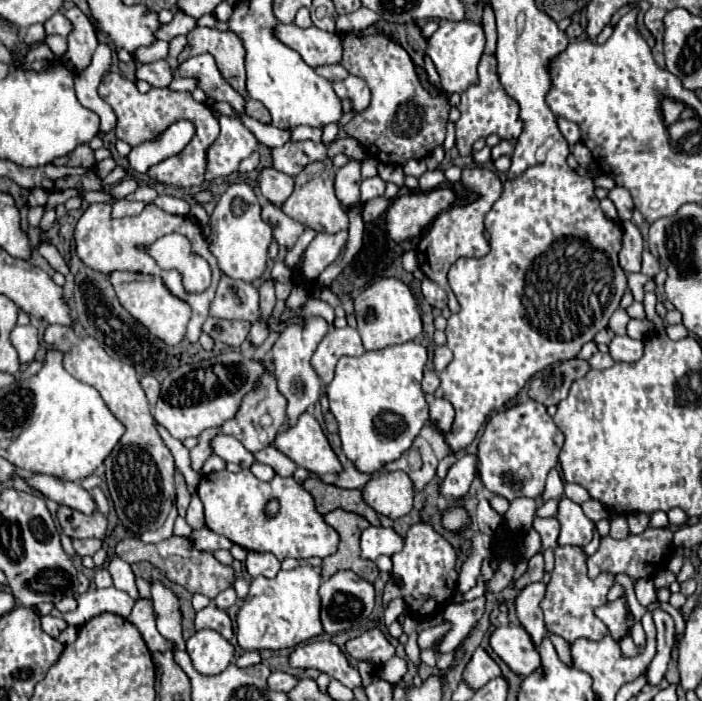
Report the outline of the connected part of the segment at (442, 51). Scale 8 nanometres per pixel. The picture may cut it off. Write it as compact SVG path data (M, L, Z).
M463 19L463 21L441 21L439 29L427 43L427 55L435 63L435 69L441 77L441 85L445 91L451 93L463 93L469 85L477 81L477 63L485 49L485 33L483 27Z

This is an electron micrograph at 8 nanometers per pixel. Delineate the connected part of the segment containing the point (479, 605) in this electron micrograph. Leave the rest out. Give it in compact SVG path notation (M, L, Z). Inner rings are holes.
M485 595L479 599L473 599L473 601L461 603L461 605L453 605L453 603L447 605L441 611L441 617L451 621L453 627L443 637L443 641L437 645L435 655L439 657L443 653L451 653L459 645L459 641L473 629L473 625L483 617L483 613L485 613Z

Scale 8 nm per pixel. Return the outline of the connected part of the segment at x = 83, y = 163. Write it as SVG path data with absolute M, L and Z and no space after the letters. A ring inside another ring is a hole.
M79 145L75 151L71 151L65 157L55 159L53 163L55 165L71 165L71 167L91 169L91 167L95 167L95 157L93 157L93 149L89 145Z

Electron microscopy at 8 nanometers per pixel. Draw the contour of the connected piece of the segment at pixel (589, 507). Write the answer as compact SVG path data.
M595 499L585 501L581 507L585 509L585 515L587 515L593 523L597 523L597 521L601 521L601 519L607 519L607 517L609 517L607 507L603 507L603 503L599 503L599 501L595 501Z

